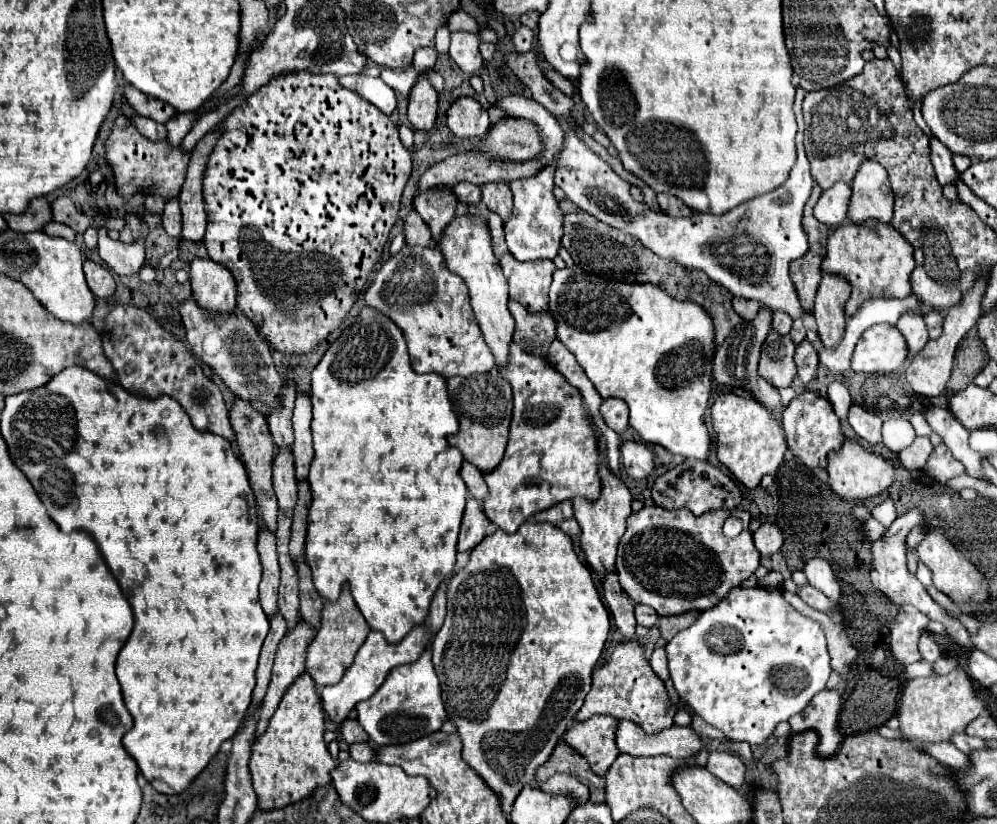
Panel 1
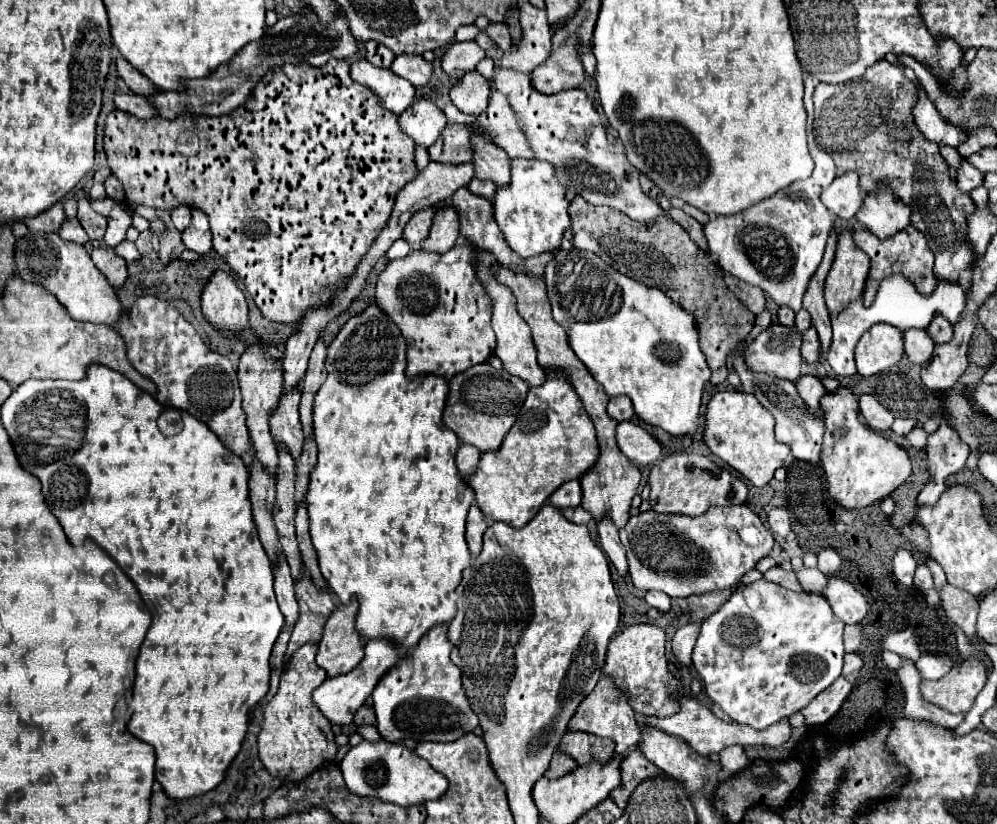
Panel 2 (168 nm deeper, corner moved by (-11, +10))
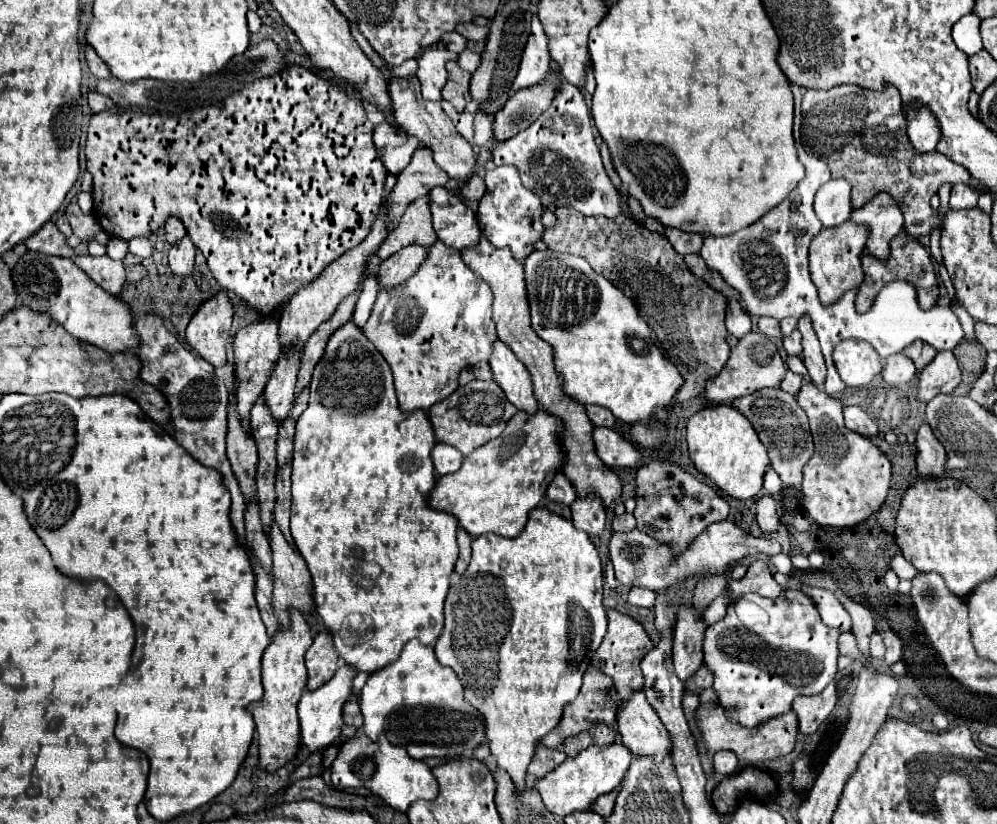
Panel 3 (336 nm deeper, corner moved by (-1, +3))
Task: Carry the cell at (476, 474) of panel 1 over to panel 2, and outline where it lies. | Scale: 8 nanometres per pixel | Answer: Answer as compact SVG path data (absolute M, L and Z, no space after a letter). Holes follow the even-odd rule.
M460 444L458 452L456 452L456 468L460 472L460 476L466 480L466 476L474 474L478 462L480 462L480 450L470 446L470 444Z

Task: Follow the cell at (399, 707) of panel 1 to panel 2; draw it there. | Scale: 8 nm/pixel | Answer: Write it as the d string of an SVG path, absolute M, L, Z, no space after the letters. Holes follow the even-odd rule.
M436 624L422 636L418 646L402 656L390 672L380 678L372 692L376 710L376 728L388 742L416 740L416 742L454 742L478 728L478 716L472 712L466 692L462 688L460 668L452 664L452 644L446 638L446 624Z

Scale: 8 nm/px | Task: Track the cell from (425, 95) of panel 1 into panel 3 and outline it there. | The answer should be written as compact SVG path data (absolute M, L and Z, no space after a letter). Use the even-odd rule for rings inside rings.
M382 121L374 129L374 145L380 157L384 157L388 173L400 173L410 163L418 143L420 141L416 141L416 137L404 135L394 123L388 121Z

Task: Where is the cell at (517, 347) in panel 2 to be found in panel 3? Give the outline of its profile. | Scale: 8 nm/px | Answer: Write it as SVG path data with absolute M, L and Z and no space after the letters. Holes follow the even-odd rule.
M496 339L492 343L492 355L488 363L492 367L494 381L504 389L506 399L522 411L536 413L538 401L534 397L532 377L528 369L524 369L524 363L520 363L520 359L510 347L506 347L504 341Z

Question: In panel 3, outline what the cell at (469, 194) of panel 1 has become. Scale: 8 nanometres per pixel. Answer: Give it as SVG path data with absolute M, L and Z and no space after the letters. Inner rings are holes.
M476 175L476 177L472 177L472 179L468 179L464 183L464 187L460 189L460 195L464 199L468 199L468 201L480 201L482 195L484 195L484 191L486 191L484 179L482 179L482 175Z

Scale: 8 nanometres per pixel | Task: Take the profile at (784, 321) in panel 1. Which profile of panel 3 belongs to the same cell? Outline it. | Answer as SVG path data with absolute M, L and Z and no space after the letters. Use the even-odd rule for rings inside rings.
M762 317L758 321L758 327L764 335L768 337L780 337L780 321L778 319L772 319L772 317Z

